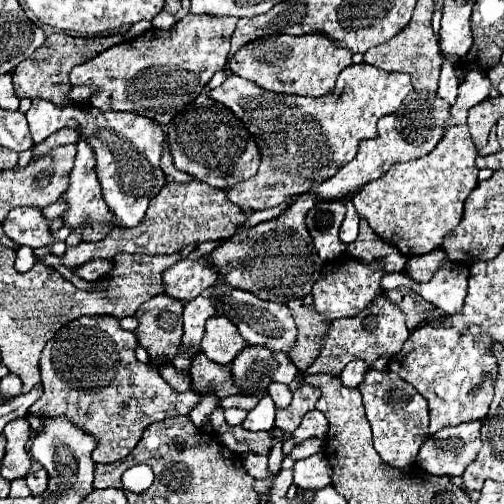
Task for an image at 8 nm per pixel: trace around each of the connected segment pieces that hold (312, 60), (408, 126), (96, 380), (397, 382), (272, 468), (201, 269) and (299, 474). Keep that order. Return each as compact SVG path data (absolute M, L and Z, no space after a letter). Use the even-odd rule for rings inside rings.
M312 33L312 35L272 35L252 41L244 49L240 49L230 61L228 69L244 79L262 85L262 89L276 91L276 93L298 93L298 95L312 95L322 97L334 91L338 75L352 65L352 51L336 47L326 35Z
M426 91L408 93L398 111L378 121L378 137L362 141L358 155L348 165L344 165L340 173L336 177L330 177L322 185L316 185L310 193L324 197L324 201L354 195L362 185L382 177L394 163L412 161L428 155L436 147L436 143L444 137L448 119L450 119L450 105L444 99L440 99L436 93L426 93Z
M80 317L78 321L72 321L72 325L62 327L62 331L58 331L42 351L40 371L42 371L44 393L30 407L30 415L38 415L38 417L66 415L80 429L86 429L86 433L98 437L98 449L94 451L92 457L96 463L122 461L138 445L148 425L162 421L166 417L188 415L188 411L196 403L194 391L184 391L184 393L174 391L160 377L160 373L152 369L152 365L140 363L134 355L136 345L138 345L136 335L124 331L116 317Z
M370 369L362 385L358 385L366 409L366 419L372 425L374 447L378 455L392 467L406 467L414 463L422 441L428 437L428 403L426 399L398 373Z
M276 443L276 447L268 455L268 475L276 475L282 469L282 459L284 459L282 443Z
M200 257L198 261L182 259L178 265L170 267L164 273L166 295L172 295L184 303L198 297L204 289L212 287L216 281L218 269L212 265L210 257Z
M322 453L300 459L294 465L294 483L300 489L322 489L332 483L332 467Z

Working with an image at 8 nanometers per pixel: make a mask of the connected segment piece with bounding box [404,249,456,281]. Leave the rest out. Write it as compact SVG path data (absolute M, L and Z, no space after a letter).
M434 249L432 253L408 259L404 273L414 281L428 281L440 267L456 267L456 263L448 261L446 253L442 253L440 249Z

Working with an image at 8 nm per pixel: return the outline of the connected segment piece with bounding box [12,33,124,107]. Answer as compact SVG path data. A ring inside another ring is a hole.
M62 33L50 35L46 39L46 43L42 47L38 47L34 55L30 55L30 61L24 61L22 65L18 65L18 69L14 69L12 83L14 91L16 91L16 97L18 99L24 99L24 97L48 99L56 107L70 105L70 89L72 89L72 85L68 81L68 73L72 71L72 67L94 59L104 49L110 49L112 45L118 45L122 41L124 41L124 35L120 35L120 33L110 35L110 37L94 37L94 39L68 37L68 35L62 35Z

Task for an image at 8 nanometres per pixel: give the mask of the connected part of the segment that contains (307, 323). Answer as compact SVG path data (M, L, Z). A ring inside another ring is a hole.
M292 299L286 305L290 307L294 321L298 325L298 341L296 347L288 353L288 357L304 373L310 367L312 359L320 355L324 335L330 331L332 321L322 317L312 305L304 305L302 299Z

